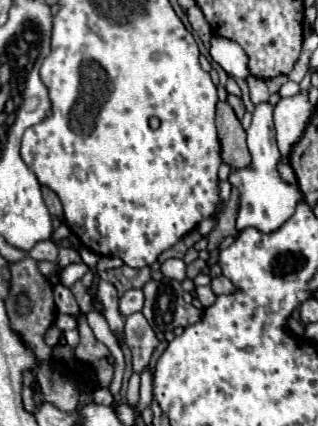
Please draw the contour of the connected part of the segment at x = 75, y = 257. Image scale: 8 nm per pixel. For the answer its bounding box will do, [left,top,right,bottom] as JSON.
[58,248,82,268]

